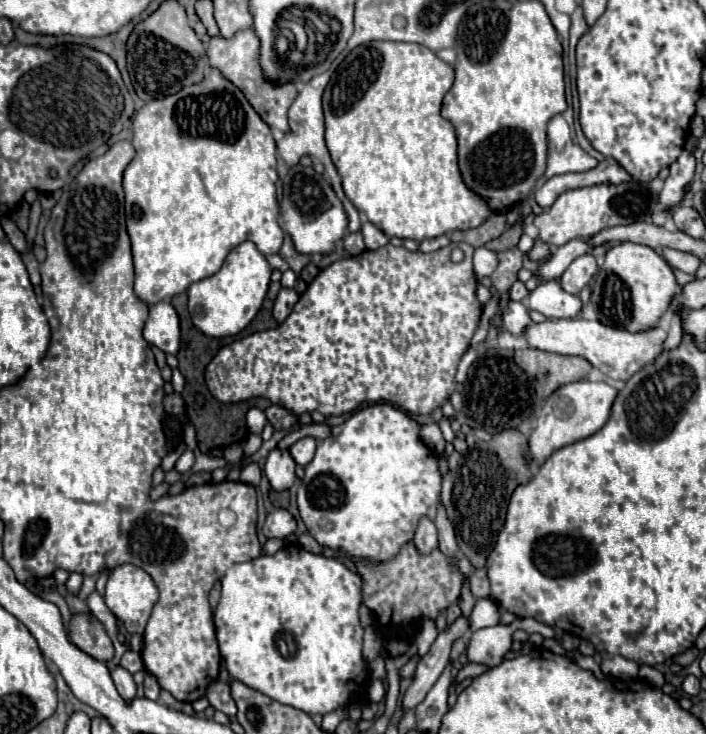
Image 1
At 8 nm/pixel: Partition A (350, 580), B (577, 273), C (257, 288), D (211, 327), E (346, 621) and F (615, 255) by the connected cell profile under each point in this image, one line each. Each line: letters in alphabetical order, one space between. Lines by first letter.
A E
B
C D
F

